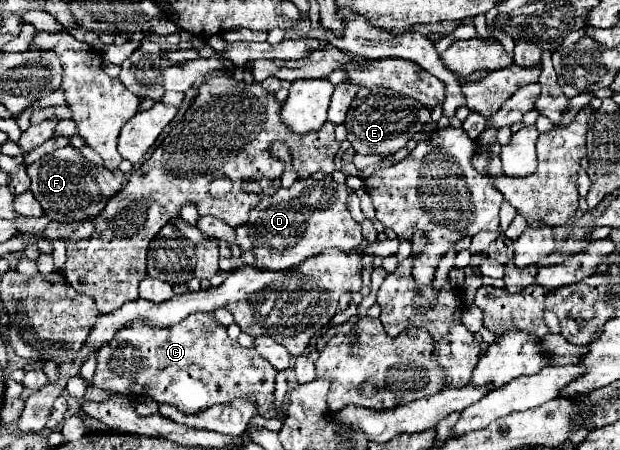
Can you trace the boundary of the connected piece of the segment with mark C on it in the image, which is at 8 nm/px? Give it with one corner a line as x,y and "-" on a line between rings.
190,313
184,321
172,327
150,327
144,321
133,321
123,327
114,338
100,347
100,371
94,373
92,385
98,389
106,389
112,393
122,395
148,395
158,403
168,403
178,407
182,413
200,413
210,405
230,403
236,397
250,397
260,405
268,405
268,409
258,409
264,417
276,417
274,411
274,379
276,369
264,359
254,353
254,349
246,349
232,341
226,333
226,327
214,321
212,313

